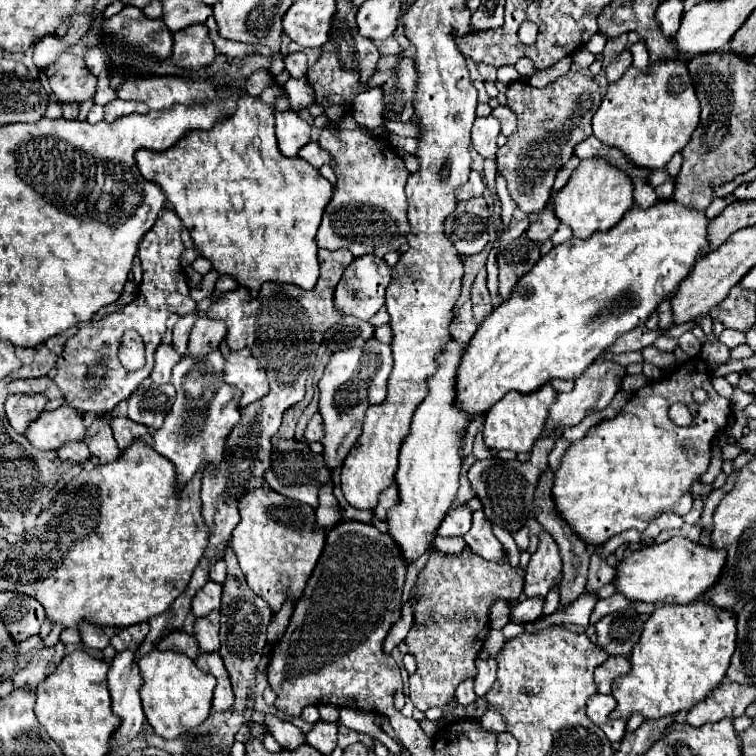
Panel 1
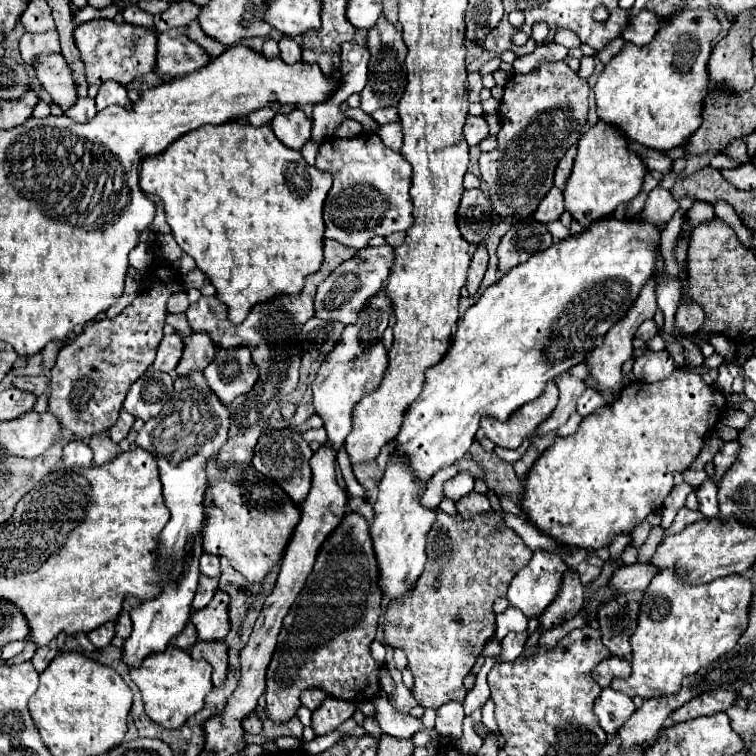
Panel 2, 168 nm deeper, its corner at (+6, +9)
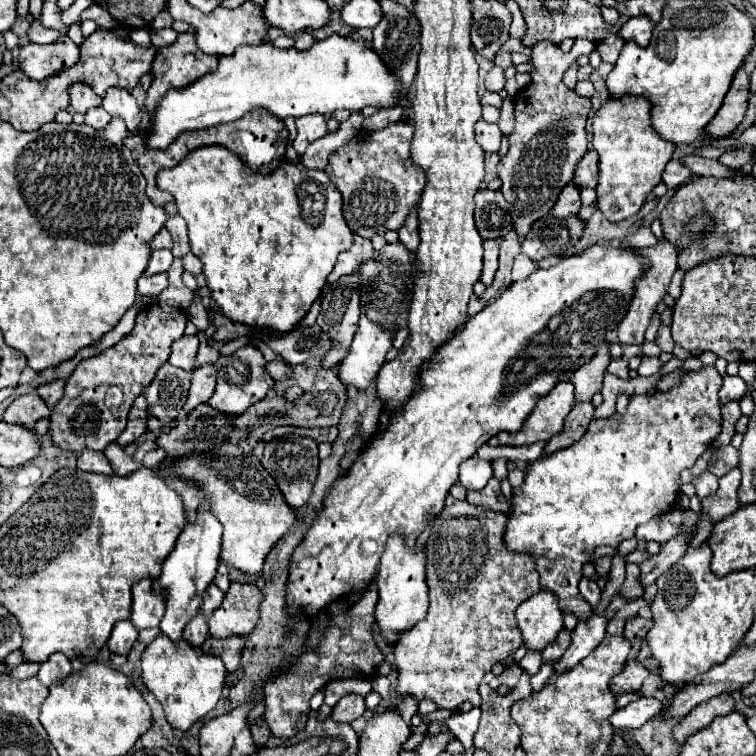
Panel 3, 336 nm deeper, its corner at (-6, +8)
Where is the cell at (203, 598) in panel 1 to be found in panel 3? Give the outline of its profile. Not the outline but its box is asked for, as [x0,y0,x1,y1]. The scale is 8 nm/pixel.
[202,583,224,615]

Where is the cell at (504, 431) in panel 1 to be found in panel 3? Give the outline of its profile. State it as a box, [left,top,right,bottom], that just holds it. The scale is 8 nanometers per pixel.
[498,381,574,445]

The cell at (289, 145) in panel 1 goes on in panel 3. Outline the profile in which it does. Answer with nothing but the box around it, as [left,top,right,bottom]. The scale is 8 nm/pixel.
[292,115,328,155]

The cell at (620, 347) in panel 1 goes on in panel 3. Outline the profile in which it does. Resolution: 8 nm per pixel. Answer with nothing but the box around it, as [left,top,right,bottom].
[656,325,674,353]

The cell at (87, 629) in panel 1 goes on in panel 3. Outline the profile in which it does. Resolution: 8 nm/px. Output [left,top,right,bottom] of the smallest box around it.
[108,619,138,655]

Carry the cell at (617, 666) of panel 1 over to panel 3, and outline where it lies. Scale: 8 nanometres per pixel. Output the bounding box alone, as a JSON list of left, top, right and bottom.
[610,659,648,695]

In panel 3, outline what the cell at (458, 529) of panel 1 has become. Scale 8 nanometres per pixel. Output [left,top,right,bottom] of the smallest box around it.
[460,457,492,491]

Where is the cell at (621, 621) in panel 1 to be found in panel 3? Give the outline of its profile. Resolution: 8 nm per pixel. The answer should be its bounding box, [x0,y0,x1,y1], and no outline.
[624,617,652,661]

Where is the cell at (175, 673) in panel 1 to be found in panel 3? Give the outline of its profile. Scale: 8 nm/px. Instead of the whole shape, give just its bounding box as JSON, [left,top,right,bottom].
[142,633,226,731]

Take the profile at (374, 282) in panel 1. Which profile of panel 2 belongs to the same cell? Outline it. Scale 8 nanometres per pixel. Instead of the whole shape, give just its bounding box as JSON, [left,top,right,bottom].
[314,244,394,324]

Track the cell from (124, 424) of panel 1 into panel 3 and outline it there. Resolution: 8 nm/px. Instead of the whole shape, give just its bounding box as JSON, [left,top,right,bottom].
[116,407,146,447]

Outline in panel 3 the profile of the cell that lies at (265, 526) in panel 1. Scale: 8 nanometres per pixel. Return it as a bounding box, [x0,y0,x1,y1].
[166,443,296,573]

